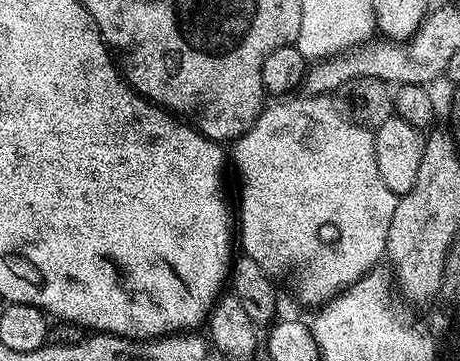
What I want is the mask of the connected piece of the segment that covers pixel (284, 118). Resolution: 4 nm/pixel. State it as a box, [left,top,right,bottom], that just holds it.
[235,96,400,308]

